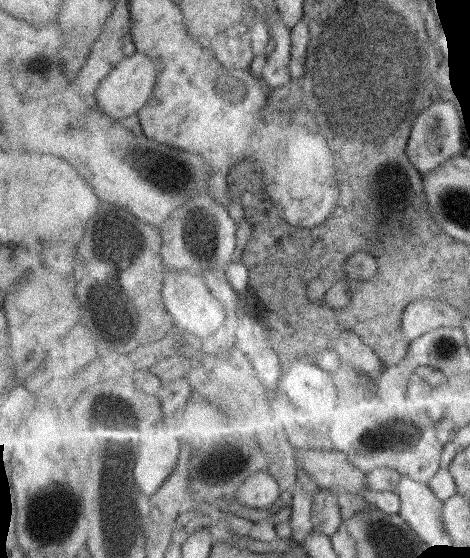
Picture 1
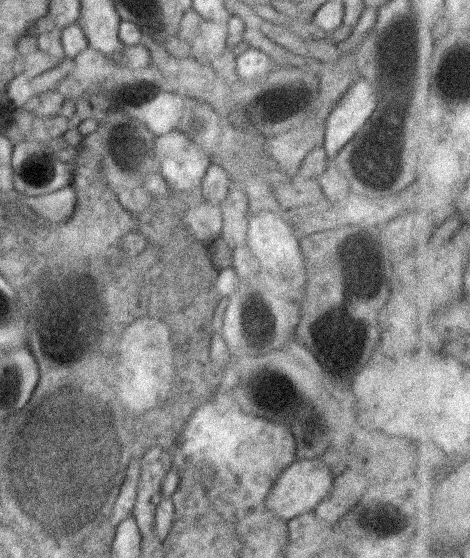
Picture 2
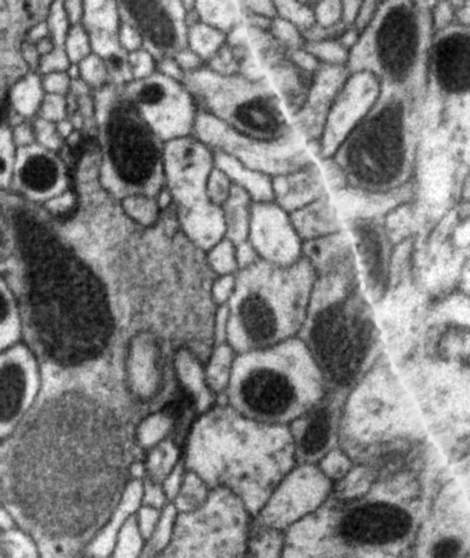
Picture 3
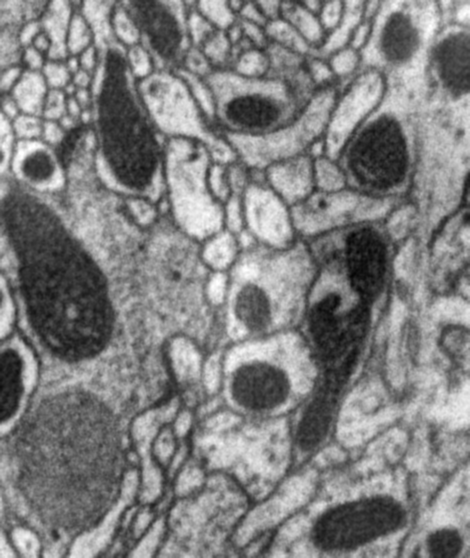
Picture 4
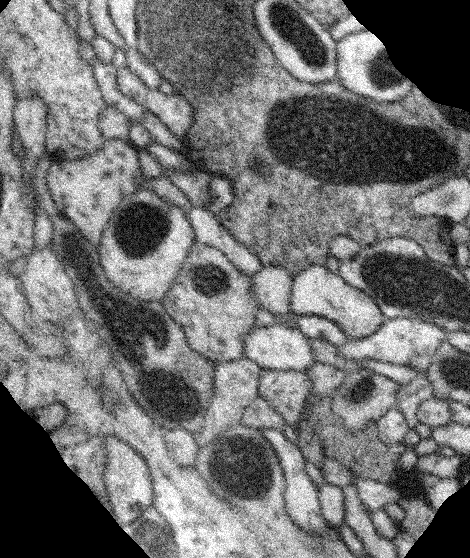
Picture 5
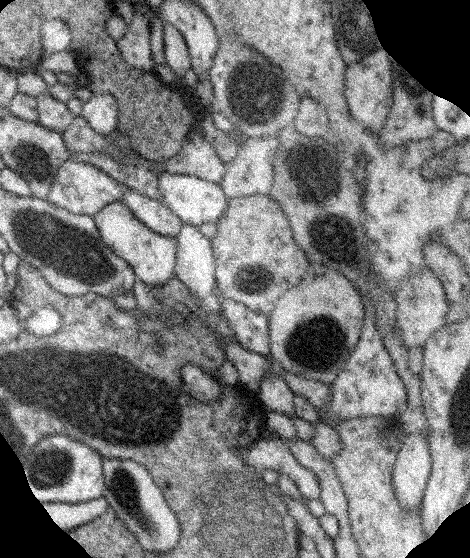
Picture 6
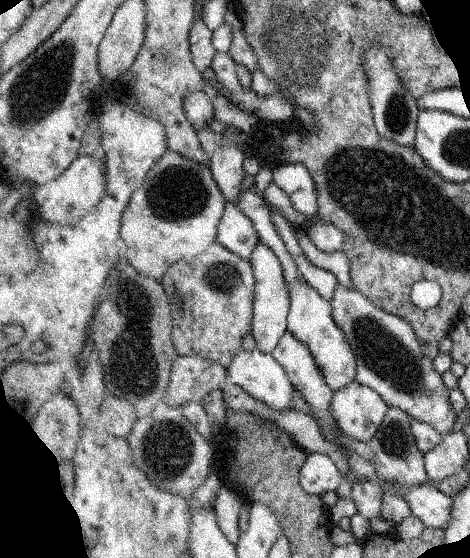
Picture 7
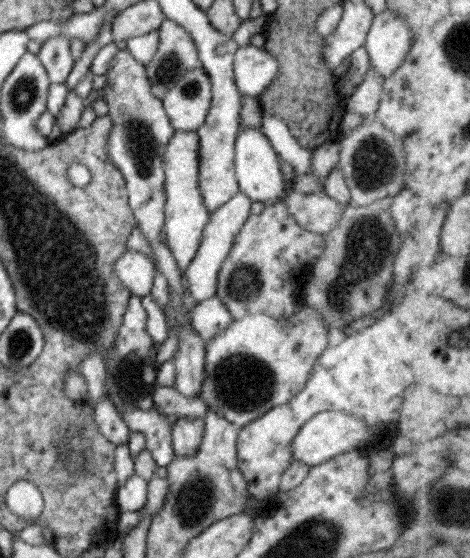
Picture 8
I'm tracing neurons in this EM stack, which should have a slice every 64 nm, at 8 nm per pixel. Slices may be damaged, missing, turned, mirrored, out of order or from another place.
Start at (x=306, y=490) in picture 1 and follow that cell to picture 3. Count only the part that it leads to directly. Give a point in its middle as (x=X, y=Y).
(x=205, y=40)

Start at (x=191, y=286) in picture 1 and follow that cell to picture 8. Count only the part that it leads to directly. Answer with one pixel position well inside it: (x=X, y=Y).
(x=257, y=168)

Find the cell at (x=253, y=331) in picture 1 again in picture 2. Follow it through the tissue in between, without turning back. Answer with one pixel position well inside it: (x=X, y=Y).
(x=215, y=188)

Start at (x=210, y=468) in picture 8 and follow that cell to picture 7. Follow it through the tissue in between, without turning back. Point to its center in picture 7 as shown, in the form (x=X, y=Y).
(x=163, y=73)

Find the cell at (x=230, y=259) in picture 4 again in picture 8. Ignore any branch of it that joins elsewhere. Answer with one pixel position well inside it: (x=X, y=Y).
(x=219, y=235)

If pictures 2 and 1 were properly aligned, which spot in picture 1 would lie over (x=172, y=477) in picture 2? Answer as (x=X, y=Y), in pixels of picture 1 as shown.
(x=257, y=74)

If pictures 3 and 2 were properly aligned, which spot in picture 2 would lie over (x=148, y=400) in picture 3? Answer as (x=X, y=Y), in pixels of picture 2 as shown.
(x=146, y=396)

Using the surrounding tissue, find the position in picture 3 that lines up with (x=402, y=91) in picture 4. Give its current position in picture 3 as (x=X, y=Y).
(x=400, y=87)

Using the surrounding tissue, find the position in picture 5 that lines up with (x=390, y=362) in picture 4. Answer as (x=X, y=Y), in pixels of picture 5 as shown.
(x=73, y=348)

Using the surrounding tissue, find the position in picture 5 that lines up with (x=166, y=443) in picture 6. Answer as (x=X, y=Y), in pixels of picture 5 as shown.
(x=280, y=107)

